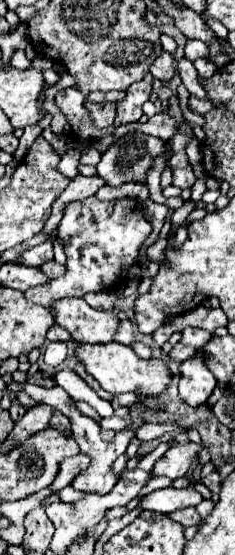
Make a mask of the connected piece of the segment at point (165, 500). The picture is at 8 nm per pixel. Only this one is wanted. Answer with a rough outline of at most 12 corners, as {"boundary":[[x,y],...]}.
{"boundary":[[163,488],[141,500],[153,512],[197,506],[193,488]]}

